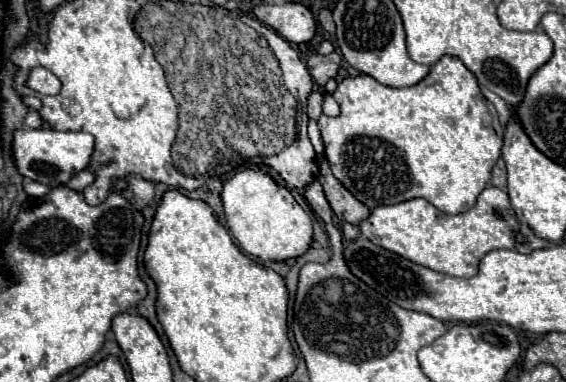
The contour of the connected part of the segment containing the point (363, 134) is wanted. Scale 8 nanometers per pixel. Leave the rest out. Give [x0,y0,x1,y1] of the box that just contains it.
[318,55,504,215]

